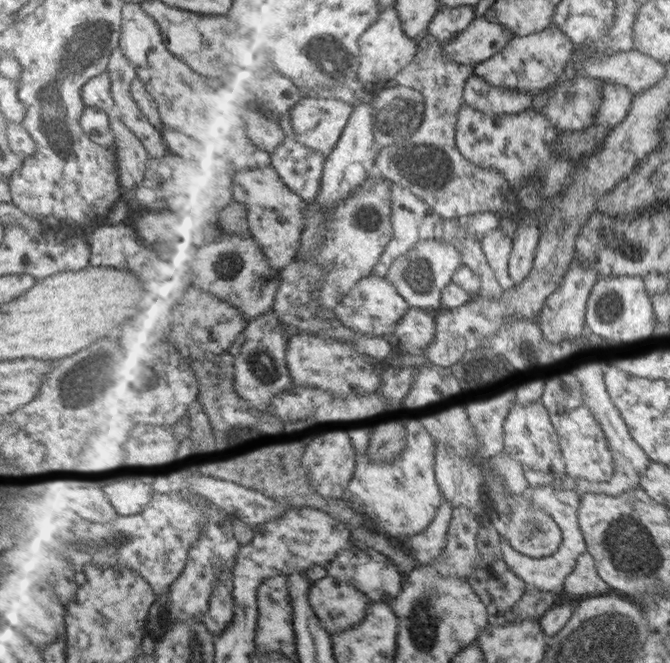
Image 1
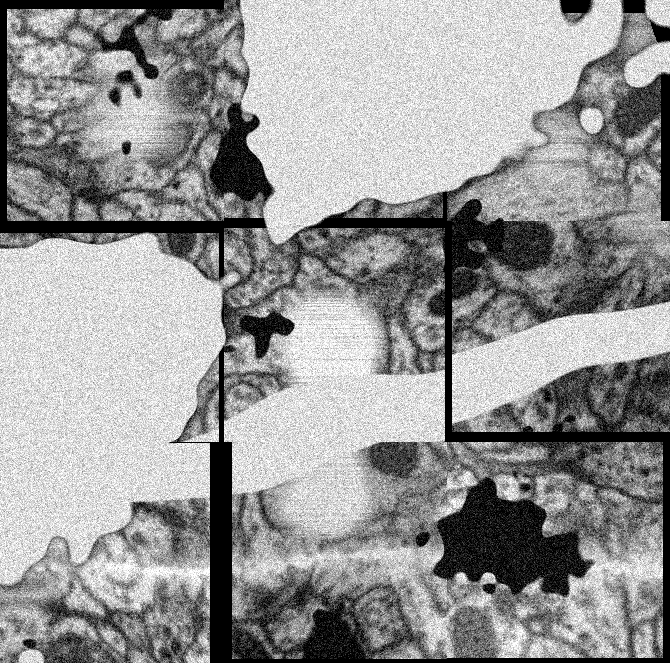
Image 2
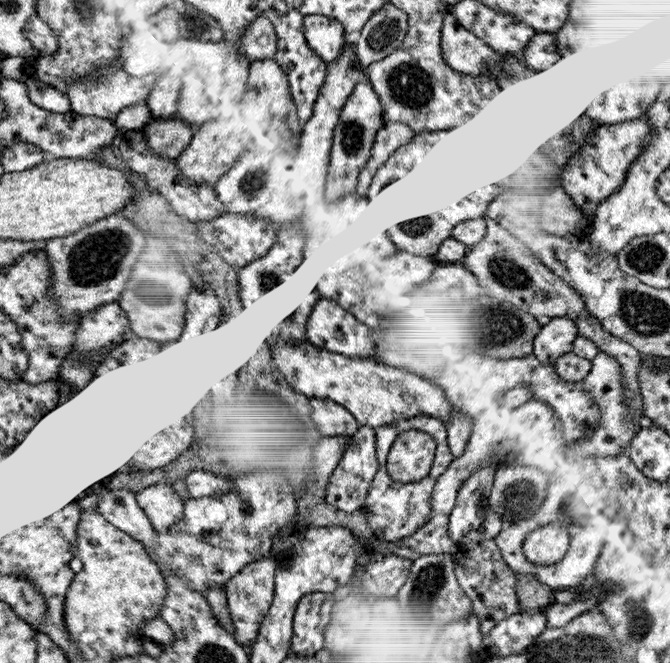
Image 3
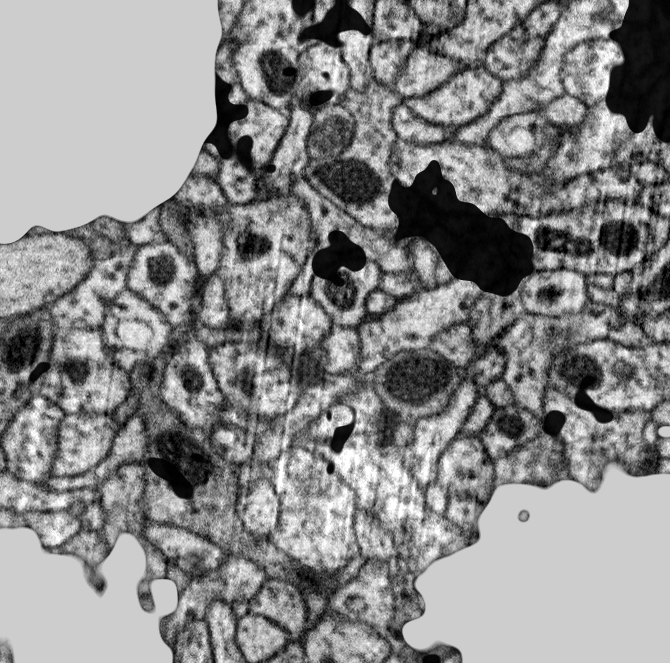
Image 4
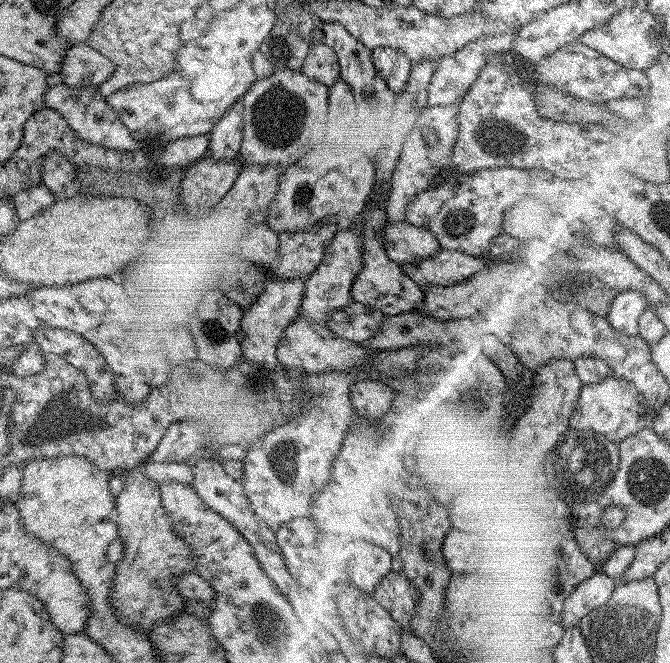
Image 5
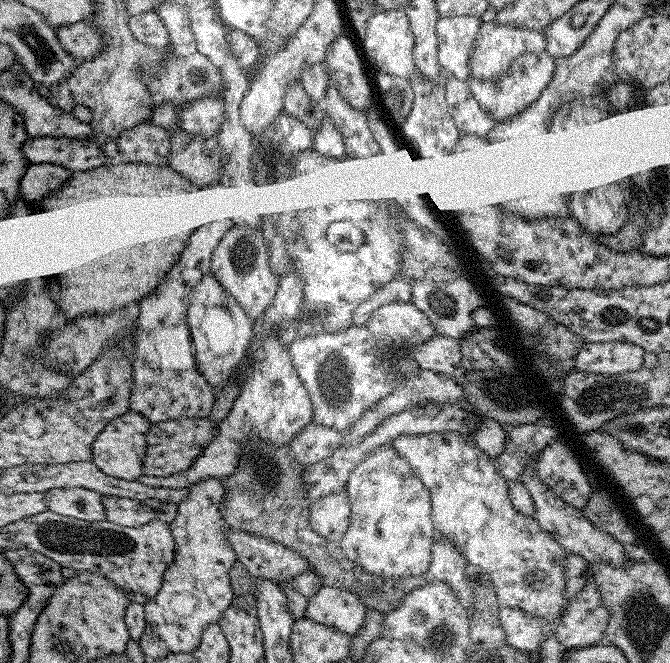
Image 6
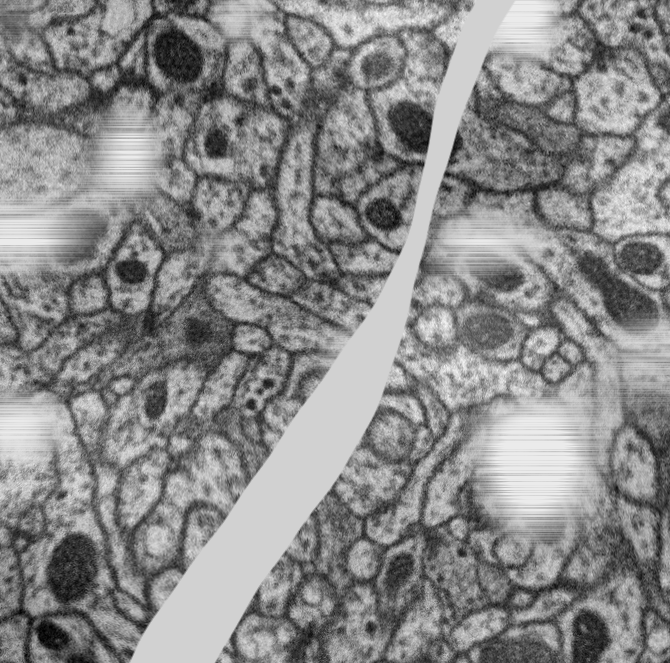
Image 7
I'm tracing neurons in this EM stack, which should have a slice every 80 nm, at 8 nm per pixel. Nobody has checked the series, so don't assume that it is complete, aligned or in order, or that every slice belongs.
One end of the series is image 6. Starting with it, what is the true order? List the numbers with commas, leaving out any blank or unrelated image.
6, 4, 1, 2, 3, 7, 5

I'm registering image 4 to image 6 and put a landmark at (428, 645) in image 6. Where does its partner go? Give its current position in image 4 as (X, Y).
(362, 632)

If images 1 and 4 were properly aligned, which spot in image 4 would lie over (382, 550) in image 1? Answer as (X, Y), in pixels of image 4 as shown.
(300, 590)

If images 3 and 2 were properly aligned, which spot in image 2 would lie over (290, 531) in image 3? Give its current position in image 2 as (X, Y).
(401, 529)

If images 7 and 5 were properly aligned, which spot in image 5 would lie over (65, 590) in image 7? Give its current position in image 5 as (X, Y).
(275, 657)

